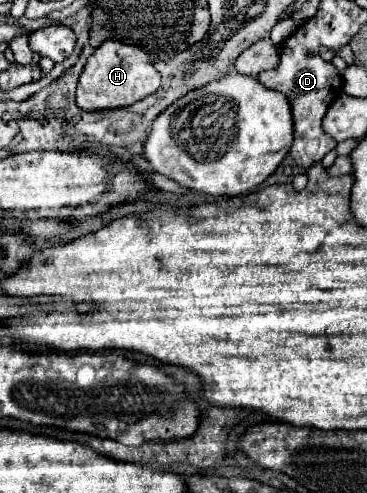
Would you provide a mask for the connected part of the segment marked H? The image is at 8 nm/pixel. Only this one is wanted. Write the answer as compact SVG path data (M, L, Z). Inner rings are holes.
M107 41L93 51L93 55L87 59L83 67L83 73L77 83L77 107L85 111L127 107L155 93L159 83L161 83L161 75L157 73L157 69L153 67L153 63L149 61L143 49L119 41Z

